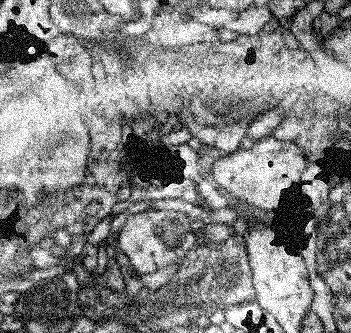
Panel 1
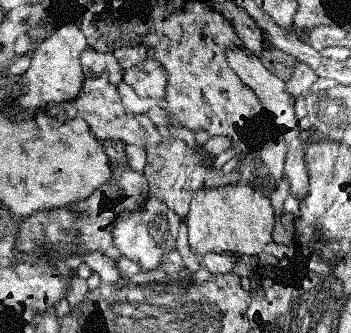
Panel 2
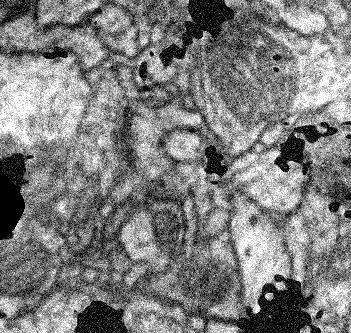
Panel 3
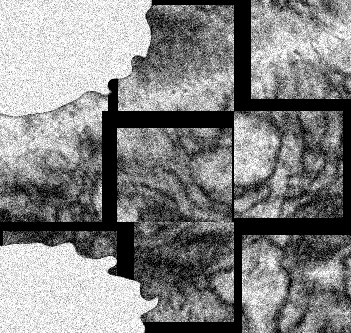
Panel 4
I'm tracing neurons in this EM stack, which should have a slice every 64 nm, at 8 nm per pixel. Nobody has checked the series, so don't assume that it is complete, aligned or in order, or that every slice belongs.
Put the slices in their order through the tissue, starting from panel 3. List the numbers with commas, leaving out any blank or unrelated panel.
3, 1, 4, 2

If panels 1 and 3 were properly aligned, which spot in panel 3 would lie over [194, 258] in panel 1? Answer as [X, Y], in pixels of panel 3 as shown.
[183, 254]

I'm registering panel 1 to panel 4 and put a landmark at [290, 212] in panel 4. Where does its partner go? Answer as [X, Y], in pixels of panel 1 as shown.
[319, 240]

